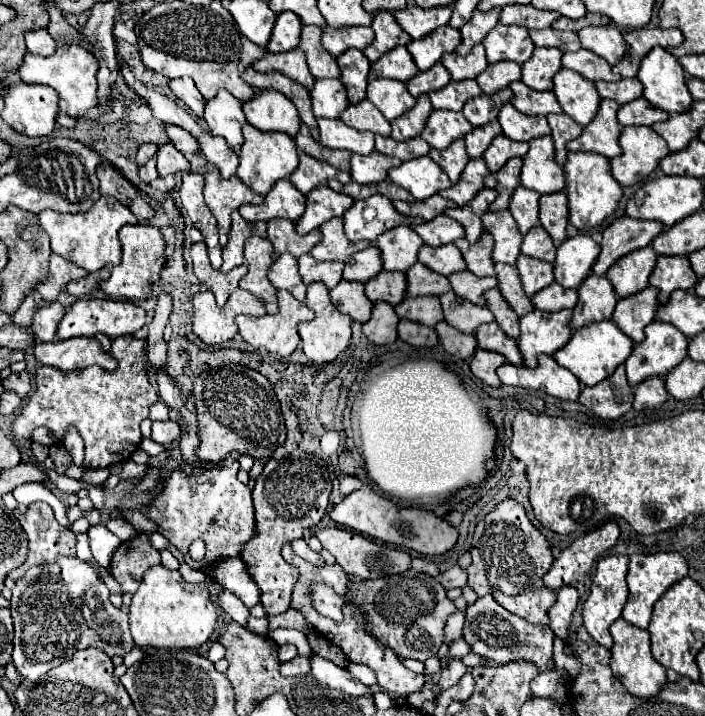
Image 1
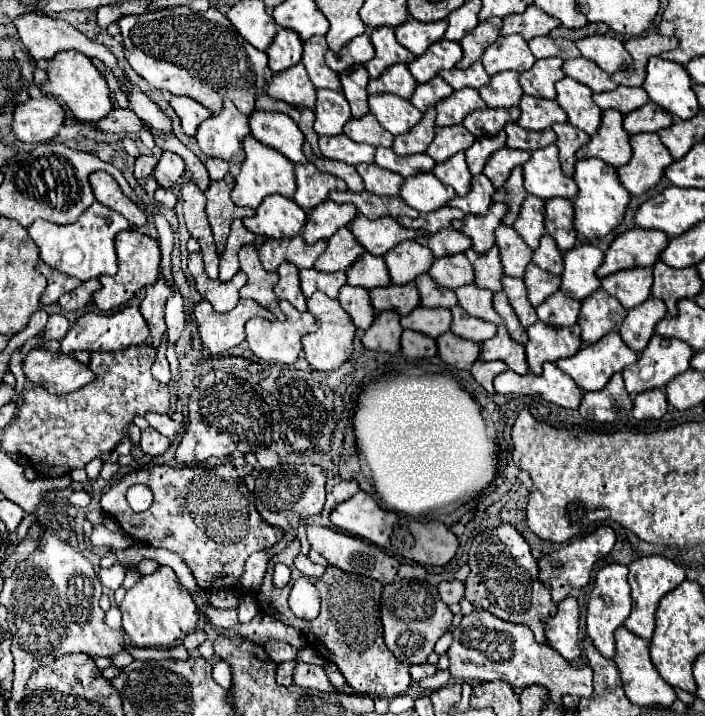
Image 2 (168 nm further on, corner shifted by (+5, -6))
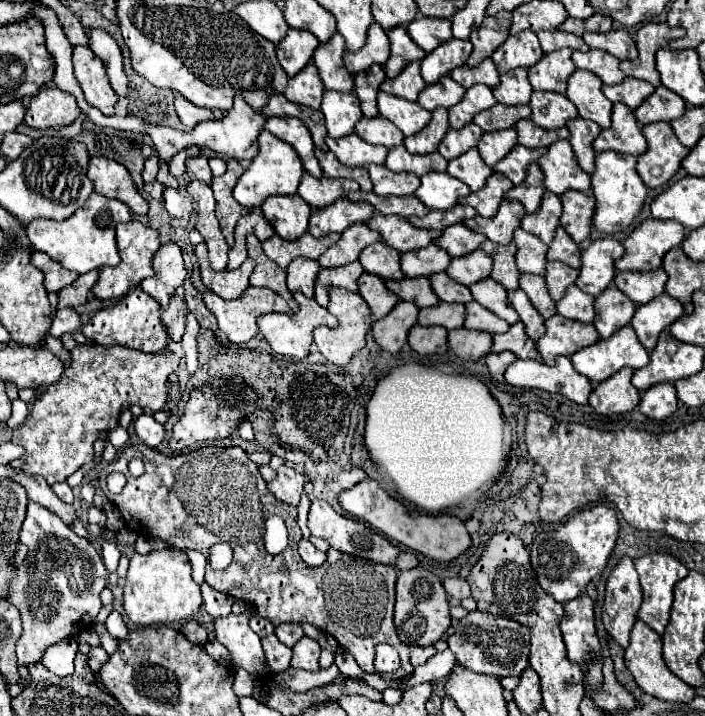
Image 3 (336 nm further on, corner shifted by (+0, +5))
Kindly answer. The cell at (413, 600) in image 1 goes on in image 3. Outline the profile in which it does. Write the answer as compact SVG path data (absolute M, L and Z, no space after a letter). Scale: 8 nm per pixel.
M425 568L399 572L397 602L395 602L395 628L397 628L401 642L407 646L431 646L437 640L441 640L449 624L451 624L449 600L447 600L441 580Z

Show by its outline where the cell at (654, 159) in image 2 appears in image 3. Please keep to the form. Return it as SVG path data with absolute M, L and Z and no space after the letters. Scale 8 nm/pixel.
M669 122L645 124L641 132L647 138L647 152L637 158L637 172L649 188L657 188L679 170L689 148L677 140Z

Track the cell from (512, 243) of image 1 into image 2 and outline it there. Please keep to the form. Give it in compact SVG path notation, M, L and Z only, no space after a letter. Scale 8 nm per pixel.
M506 225L496 229L496 245L500 247L502 267L508 277L524 277L526 265L532 261L532 249L522 241L522 237Z

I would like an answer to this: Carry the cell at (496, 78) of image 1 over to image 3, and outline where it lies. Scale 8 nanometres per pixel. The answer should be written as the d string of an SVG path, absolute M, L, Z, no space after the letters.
M517 68L507 74L501 74L501 82L493 88L493 96L501 104L517 106L517 104L529 104L531 98L531 84L527 80L527 68Z

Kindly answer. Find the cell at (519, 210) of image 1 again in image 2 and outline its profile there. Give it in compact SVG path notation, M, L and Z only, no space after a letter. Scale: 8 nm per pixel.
M528 195L522 203L522 211L514 223L514 229L518 235L528 243L530 249L536 249L540 243L540 237L546 233L544 227L544 201Z

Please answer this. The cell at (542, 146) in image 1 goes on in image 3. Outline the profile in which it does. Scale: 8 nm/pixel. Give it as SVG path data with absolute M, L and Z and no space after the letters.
M557 140L557 144L551 144L537 164L543 170L543 182L549 192L559 196L565 190L589 190L589 174L575 162L571 144L567 140Z

